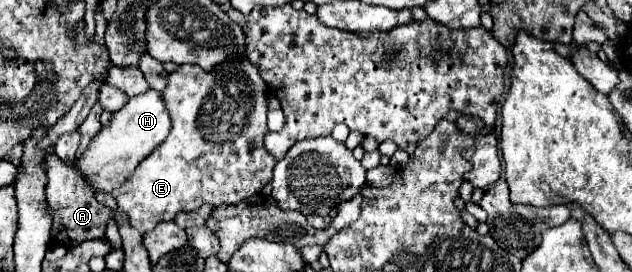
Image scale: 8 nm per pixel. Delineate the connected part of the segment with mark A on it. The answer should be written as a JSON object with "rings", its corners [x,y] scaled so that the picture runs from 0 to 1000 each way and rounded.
{"rings":[[[79,559],[73,574],[70,610],[73,610],[73,735],[76,735],[76,750],[89,757],[89,772],[92,772],[85,824],[82,824],[82,882],[89,897],[111,912],[111,904],[120,904],[133,882],[161,875],[177,772],[161,757],[149,728],[149,706],[139,691],[133,654],[127,654],[127,632],[120,625],[120,610],[95,588],[89,574],[89,559]]]}

